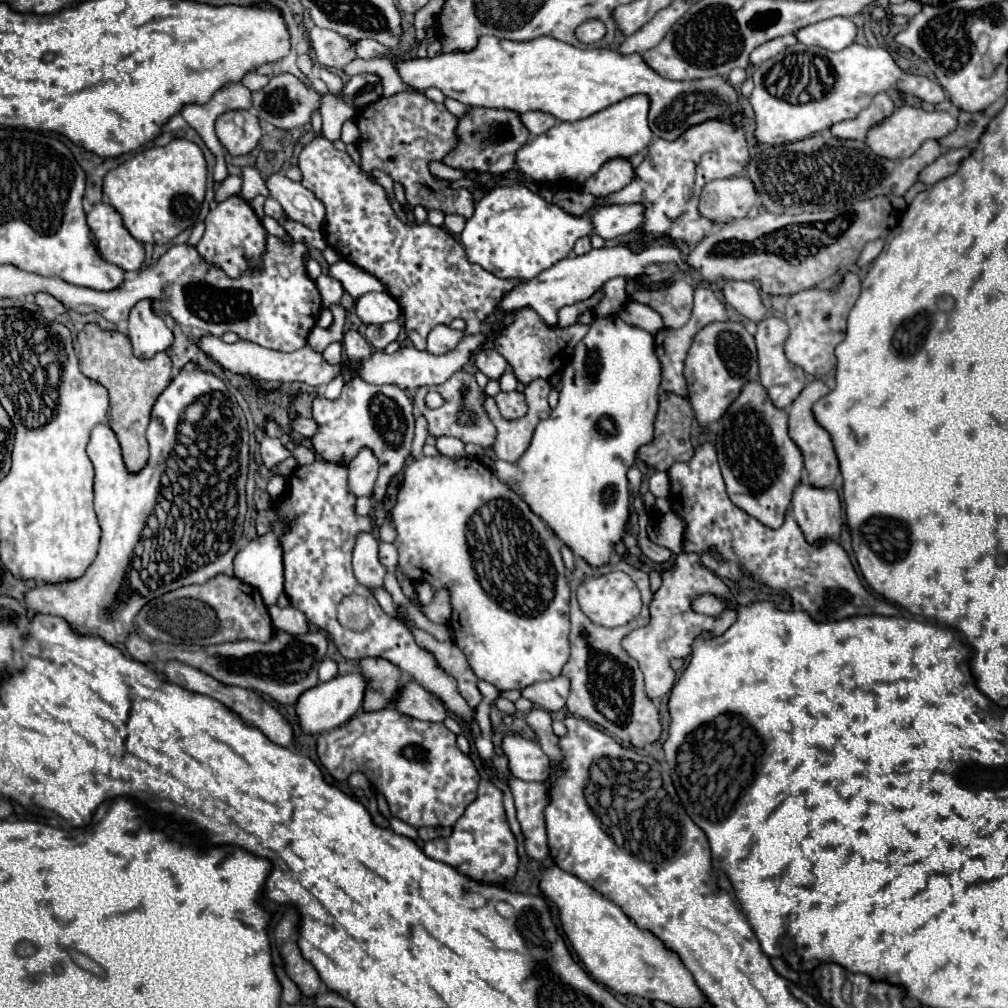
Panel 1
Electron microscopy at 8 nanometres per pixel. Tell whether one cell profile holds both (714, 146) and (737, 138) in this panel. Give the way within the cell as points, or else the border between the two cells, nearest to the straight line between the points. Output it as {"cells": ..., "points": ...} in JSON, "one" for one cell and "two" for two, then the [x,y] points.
{"cells":"one","points":[[724,137]]}

